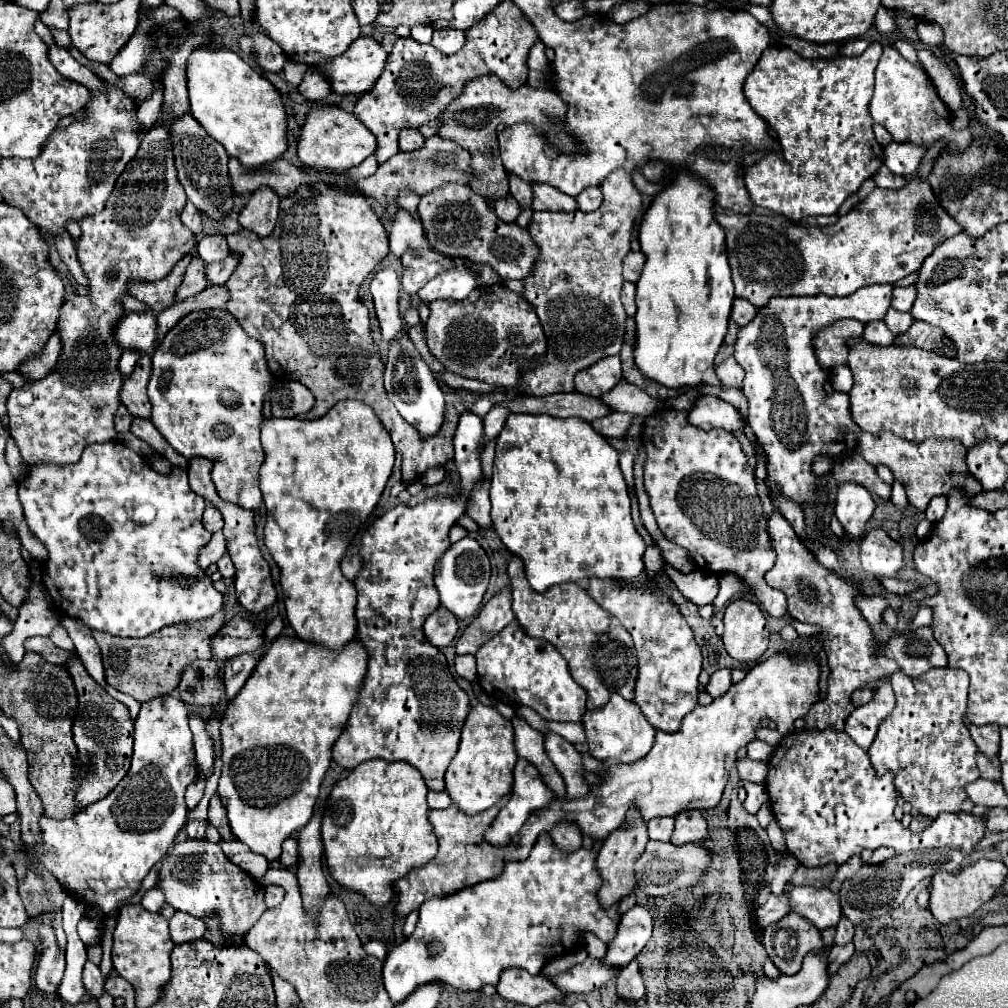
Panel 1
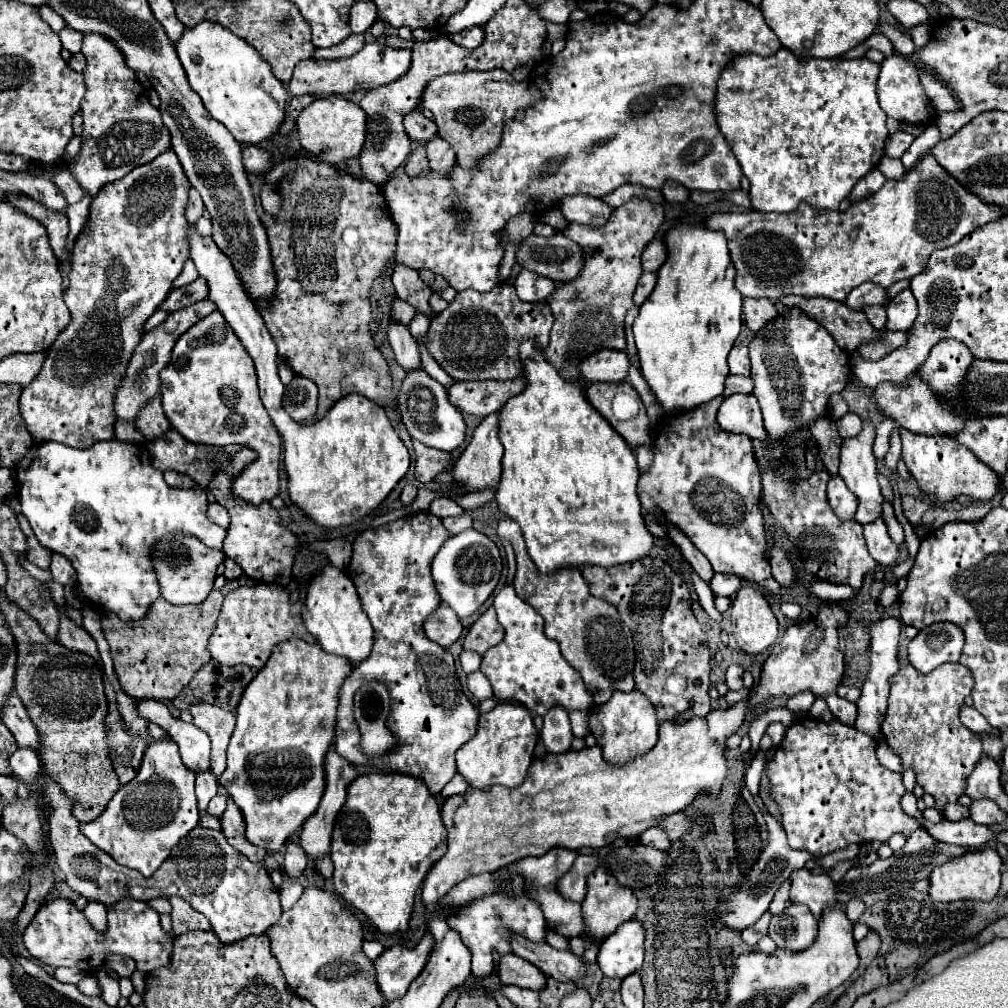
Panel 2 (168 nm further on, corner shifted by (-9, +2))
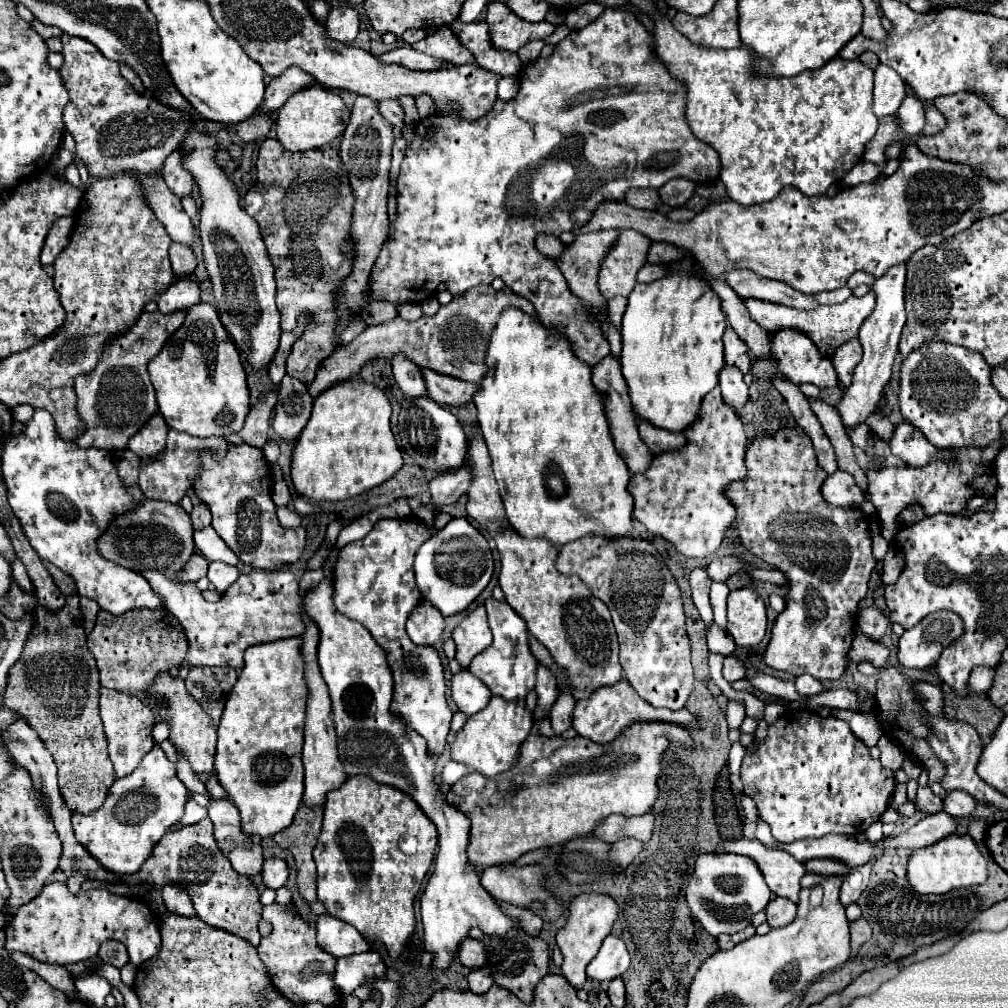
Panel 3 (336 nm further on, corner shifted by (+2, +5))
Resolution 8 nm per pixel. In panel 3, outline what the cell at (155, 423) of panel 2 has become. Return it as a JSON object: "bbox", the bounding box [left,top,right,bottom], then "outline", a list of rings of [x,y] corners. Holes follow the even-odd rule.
{"bbox":[127,412,169,460],"outline":[[[157,412],[155,416],[149,418],[149,422],[145,422],[145,428],[141,428],[141,432],[129,438],[127,448],[143,460],[155,458],[159,452],[165,450],[167,432],[169,432],[169,426],[165,424],[163,416]]]}

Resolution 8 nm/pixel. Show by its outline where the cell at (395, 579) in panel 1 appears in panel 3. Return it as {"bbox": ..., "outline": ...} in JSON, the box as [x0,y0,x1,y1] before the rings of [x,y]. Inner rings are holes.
{"bbox":[331,516,453,756],"outline":[[[415,516],[403,520],[379,520],[365,538],[339,550],[331,576],[335,586],[335,608],[351,620],[361,622],[387,654],[387,664],[395,680],[391,714],[399,716],[407,728],[421,734],[427,740],[429,752],[437,756],[447,744],[453,718],[445,698],[447,686],[441,658],[431,646],[415,646],[405,632],[407,616],[421,602],[421,592],[417,592],[415,584],[413,556],[431,536],[433,530],[425,528]]]}

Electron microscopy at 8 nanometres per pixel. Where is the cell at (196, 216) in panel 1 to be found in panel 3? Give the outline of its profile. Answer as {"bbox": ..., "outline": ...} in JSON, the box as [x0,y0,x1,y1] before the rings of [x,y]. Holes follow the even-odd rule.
{"bbox":[161,152,193,198],"outline":[[[173,152],[173,154],[167,156],[161,176],[163,176],[165,184],[169,186],[169,190],[175,196],[185,198],[185,196],[191,196],[193,194],[193,178],[191,178],[189,172],[185,172],[181,168],[181,160],[179,160],[179,154],[177,152]]]}

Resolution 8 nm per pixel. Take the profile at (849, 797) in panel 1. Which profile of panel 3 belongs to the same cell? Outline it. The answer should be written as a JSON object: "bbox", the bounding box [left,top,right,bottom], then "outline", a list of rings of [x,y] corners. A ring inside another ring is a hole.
{"bbox":[741,708,895,842],"outline":[[[809,708],[785,712],[775,724],[769,726],[767,740],[755,750],[755,754],[743,758],[741,782],[743,792],[755,800],[759,818],[771,826],[771,834],[777,842],[821,838],[831,832],[859,836],[865,828],[881,818],[895,790],[893,772],[869,756],[869,748],[861,744],[857,736],[853,736],[847,722],[833,716],[825,718]]]}

